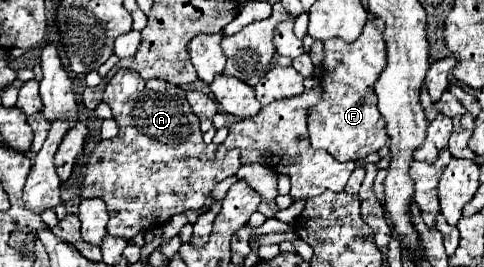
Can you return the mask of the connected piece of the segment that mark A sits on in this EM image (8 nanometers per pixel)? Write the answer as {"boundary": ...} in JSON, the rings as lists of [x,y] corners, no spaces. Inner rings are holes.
{"boundary":[[[117,71],[103,91],[103,101],[113,109],[113,119],[119,125],[119,135],[101,141],[89,155],[85,179],[81,185],[81,197],[99,197],[105,201],[109,211],[109,235],[133,239],[137,233],[153,231],[167,223],[173,215],[185,209],[201,209],[205,199],[211,195],[213,187],[235,175],[241,167],[239,151],[227,151],[223,145],[205,143],[199,129],[199,117],[191,111],[185,91],[179,85],[167,83],[163,79],[139,79],[135,71]]]}

